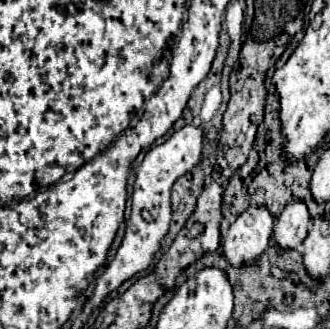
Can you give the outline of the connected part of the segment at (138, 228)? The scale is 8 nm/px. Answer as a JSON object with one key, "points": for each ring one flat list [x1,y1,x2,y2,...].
{"points":[[184,125,182,129,174,131,168,141,154,145,144,155,136,171,136,183,134,183,134,193,132,193,132,213,130,213,130,219,126,221,126,235,114,259,108,263,106,271,98,277,92,299,104,299,108,293,116,291,126,279,144,271,152,263,156,251,160,249,160,241,168,233,168,225,172,217,170,187,174,185,176,179,180,179,200,161,200,157,204,155,204,147,206,147,206,135,202,127]]}

